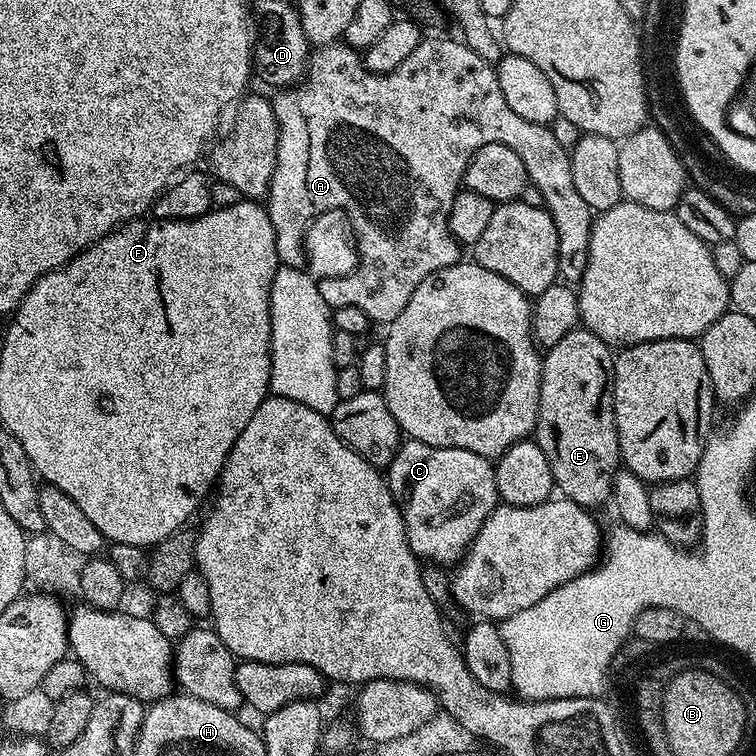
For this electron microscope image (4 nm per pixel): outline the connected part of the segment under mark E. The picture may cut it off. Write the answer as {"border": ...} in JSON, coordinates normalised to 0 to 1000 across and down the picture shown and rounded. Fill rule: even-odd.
{"border":[[[763,431],[758,439],[749,442],[743,452],[733,452],[733,458],[718,467],[714,478],[714,520],[706,581],[717,601],[722,601],[722,611],[728,611],[730,639],[739,655],[779,675],[787,673],[787,667],[806,665],[810,639],[823,616],[810,536],[811,480],[811,462],[771,431]]]}

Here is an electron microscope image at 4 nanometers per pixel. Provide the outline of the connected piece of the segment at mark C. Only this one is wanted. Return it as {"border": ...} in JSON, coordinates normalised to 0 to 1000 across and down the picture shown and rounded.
{"border":[[[536,581],[511,620],[513,646],[534,681],[545,731],[578,749],[602,747],[640,688],[663,665],[652,610],[610,593],[581,593]]]}

